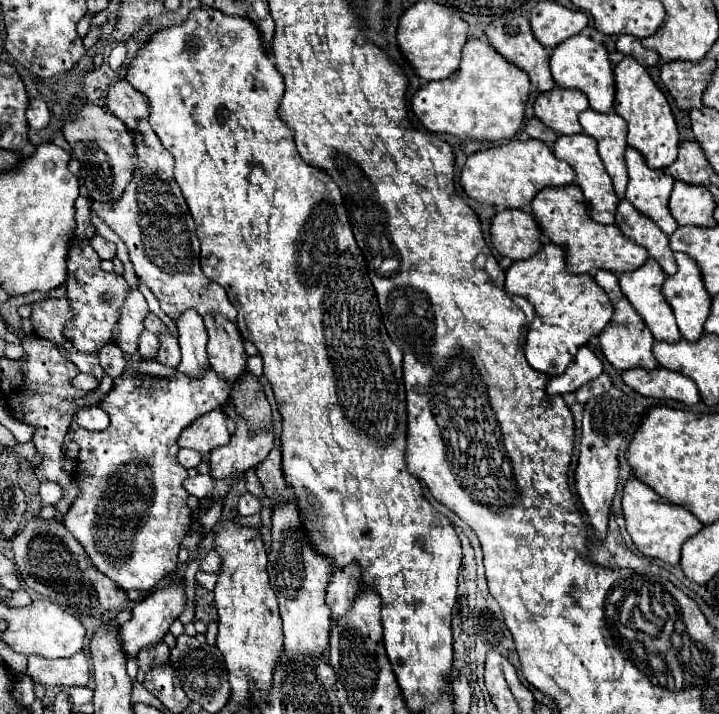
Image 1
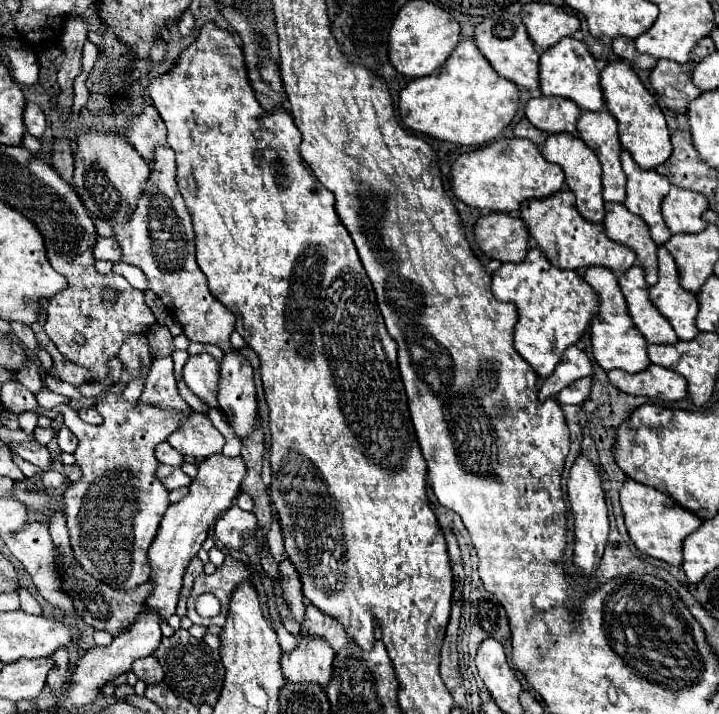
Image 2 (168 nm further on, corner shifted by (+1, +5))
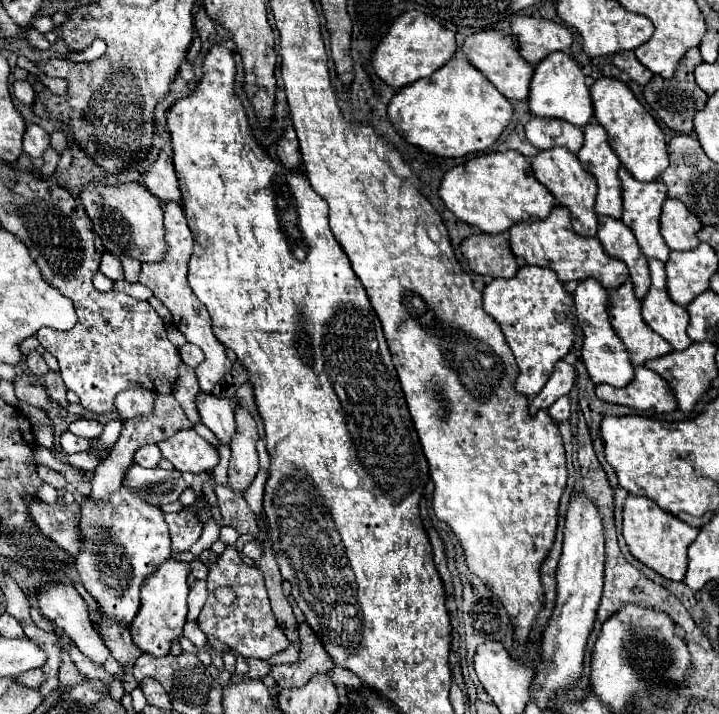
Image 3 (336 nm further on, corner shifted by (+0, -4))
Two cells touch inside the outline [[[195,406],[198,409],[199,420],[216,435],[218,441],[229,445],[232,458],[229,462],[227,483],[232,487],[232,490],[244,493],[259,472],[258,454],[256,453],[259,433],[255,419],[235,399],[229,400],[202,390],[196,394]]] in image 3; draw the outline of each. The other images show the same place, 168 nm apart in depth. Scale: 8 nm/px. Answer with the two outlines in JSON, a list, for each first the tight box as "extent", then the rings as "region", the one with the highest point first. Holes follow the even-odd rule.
[{"extent":[195,390,239,445],"region":[[[199,390],[195,397],[199,420],[216,435],[218,441],[229,445],[236,431],[235,408],[239,403],[235,399],[215,396]]]},{"extent":[228,406,259,493],"region":[[[242,406],[235,408],[236,431],[229,442],[231,450],[228,485],[232,490],[244,493],[259,472],[256,443],[258,428],[252,414]]]}]

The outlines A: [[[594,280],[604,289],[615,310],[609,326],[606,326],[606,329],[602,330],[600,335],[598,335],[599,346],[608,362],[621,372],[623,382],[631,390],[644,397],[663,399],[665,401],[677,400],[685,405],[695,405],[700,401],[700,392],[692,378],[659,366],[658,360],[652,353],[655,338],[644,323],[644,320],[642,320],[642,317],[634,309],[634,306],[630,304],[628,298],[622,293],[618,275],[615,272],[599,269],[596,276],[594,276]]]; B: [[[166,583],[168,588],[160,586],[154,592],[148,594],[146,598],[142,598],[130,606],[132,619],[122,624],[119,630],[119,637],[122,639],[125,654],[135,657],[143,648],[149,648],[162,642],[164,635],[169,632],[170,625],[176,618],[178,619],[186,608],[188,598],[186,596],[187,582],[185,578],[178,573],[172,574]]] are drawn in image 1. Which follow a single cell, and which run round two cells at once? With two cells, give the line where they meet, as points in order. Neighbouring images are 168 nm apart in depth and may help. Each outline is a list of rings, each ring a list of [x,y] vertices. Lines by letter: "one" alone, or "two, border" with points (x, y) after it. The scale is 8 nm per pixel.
A: two, border (659, 367), (646, 369), (639, 366), (620, 371)
B: one

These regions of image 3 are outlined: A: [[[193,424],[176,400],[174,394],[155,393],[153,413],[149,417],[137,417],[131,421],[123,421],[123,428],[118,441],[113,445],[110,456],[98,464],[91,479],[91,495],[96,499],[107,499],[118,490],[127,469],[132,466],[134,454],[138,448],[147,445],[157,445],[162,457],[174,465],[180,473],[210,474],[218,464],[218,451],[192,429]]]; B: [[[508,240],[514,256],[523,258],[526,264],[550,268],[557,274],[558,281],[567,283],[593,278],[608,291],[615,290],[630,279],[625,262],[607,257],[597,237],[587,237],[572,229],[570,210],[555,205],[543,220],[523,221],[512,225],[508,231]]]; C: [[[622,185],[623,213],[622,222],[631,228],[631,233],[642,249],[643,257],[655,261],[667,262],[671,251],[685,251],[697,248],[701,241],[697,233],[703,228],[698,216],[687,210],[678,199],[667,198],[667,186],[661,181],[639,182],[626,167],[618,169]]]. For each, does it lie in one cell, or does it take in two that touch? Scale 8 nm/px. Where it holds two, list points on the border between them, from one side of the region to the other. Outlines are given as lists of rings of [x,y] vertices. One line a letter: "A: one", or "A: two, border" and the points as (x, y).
A: two, border (191, 429), (179, 429), (156, 444)
B: one
C: two, border (667, 198), (661, 207), (659, 233), (670, 251)

